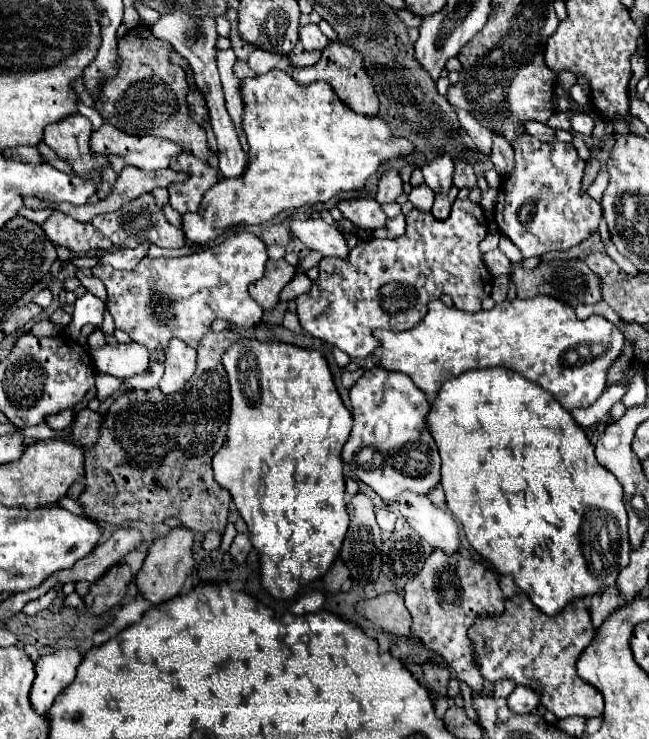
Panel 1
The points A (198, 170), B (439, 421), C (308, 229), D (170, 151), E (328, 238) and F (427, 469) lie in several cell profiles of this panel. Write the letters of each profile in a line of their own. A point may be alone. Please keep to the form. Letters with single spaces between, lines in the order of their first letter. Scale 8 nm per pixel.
A
B
C E
D
F

